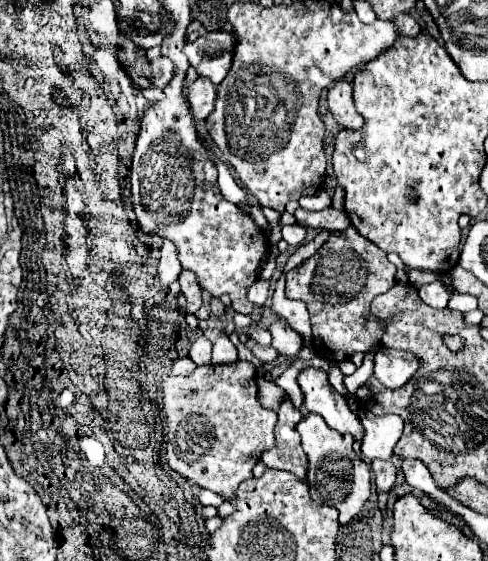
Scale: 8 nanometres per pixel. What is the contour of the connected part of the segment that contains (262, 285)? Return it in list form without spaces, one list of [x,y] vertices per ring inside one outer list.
[[[258,279],[250,289],[248,289],[248,299],[258,305],[258,307],[264,307],[266,299],[270,295],[270,283],[264,281],[264,279]]]

